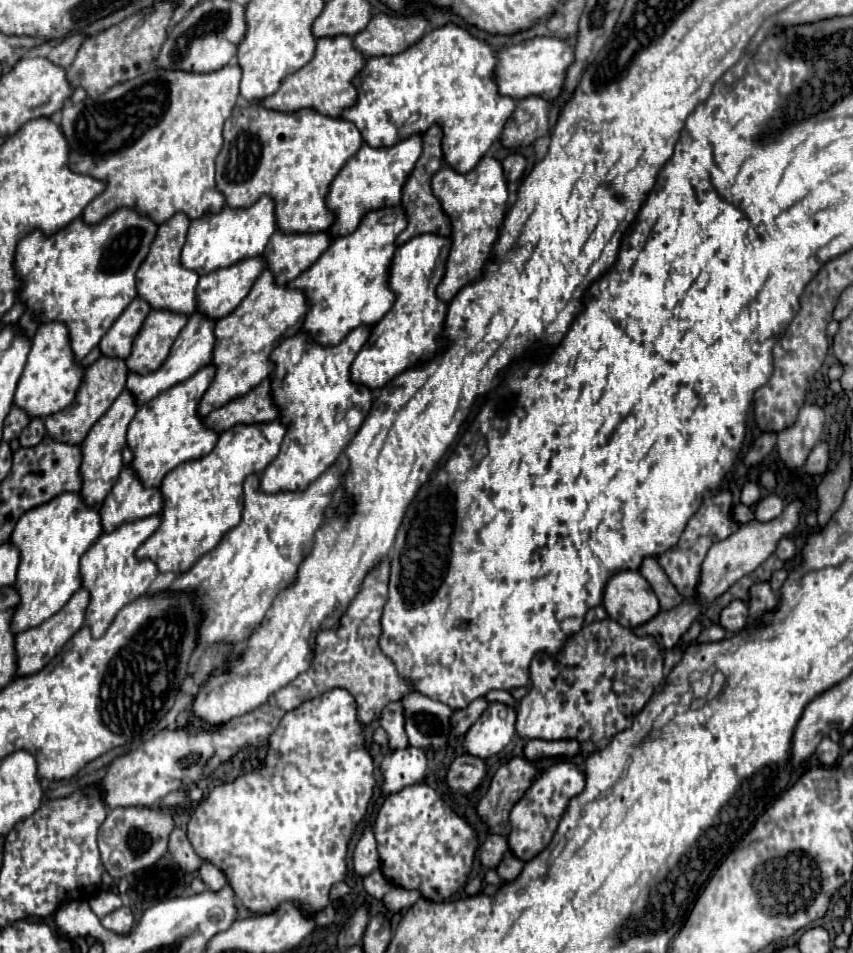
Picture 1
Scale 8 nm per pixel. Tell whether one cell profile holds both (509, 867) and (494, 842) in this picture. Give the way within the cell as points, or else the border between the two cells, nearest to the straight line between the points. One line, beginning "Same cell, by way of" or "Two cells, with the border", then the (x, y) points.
Two cells, with the border (496, 869), (500, 865), (500, 862), (502, 862), (502, 860), (504, 859), (504, 856), (510, 851)

